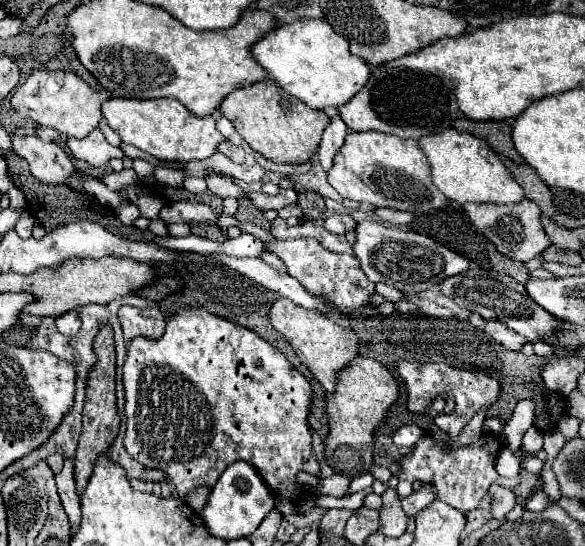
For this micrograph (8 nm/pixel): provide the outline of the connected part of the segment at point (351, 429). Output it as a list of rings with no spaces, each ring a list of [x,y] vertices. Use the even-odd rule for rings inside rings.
[[[355,357],[349,367],[337,373],[335,393],[325,395],[325,411],[329,417],[329,433],[325,439],[327,465],[339,475],[355,479],[369,473],[373,467],[373,429],[381,425],[391,403],[399,395],[399,385],[393,375],[375,359]]]

